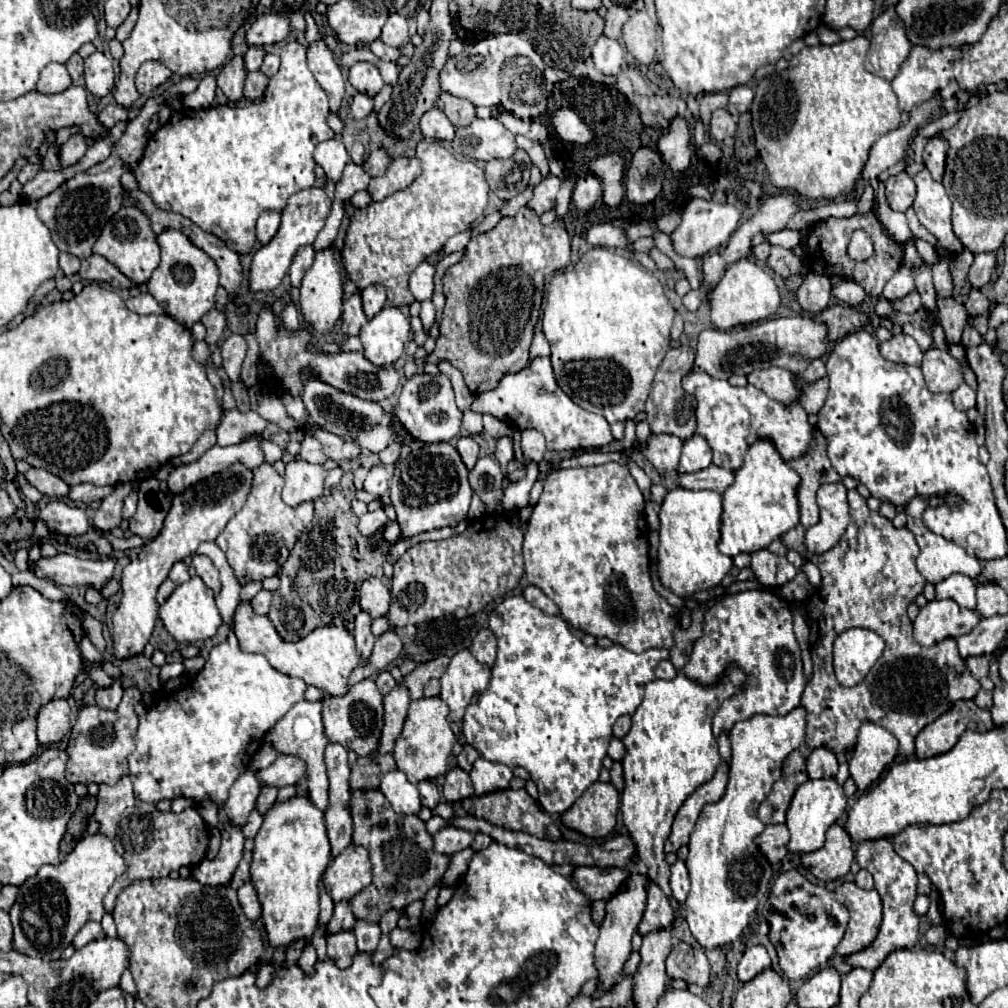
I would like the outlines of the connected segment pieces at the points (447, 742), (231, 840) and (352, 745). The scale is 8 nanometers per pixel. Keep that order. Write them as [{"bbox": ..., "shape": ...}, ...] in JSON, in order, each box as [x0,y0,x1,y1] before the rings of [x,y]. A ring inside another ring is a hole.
[{"bbox":[394,696,456,784],"shape":[[[440,696],[420,698],[420,700],[410,702],[404,730],[398,736],[396,746],[394,746],[394,760],[396,760],[398,770],[402,770],[412,784],[422,782],[422,780],[434,780],[446,774],[448,756],[452,754],[452,746],[456,742],[456,736],[450,730],[448,712],[450,710],[444,704],[444,700],[440,700]]]},{"bbox":[192,826,244,886],"shape":[[[226,826],[222,832],[222,846],[216,858],[204,858],[196,868],[192,868],[194,878],[204,886],[226,886],[242,860],[244,836],[236,826]]]},{"bbox":[322,678,382,756],"shape":[[[372,678],[360,680],[354,684],[348,694],[340,698],[326,698],[324,700],[324,710],[322,710],[322,720],[324,720],[324,732],[330,742],[338,742],[346,746],[348,750],[354,750],[358,756],[368,756],[378,748],[380,740],[380,730],[382,730],[382,694],[376,688],[376,682]]]}]

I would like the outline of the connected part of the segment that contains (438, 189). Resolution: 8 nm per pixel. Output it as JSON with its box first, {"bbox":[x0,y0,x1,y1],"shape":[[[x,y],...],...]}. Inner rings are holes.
{"bbox":[342,140,488,306],"shape":[[[422,140],[416,146],[422,162],[422,174],[404,190],[394,192],[382,202],[358,209],[350,218],[344,236],[342,264],[348,278],[362,290],[370,284],[382,284],[394,306],[408,306],[414,296],[408,290],[412,270],[426,256],[440,252],[444,242],[470,228],[488,206],[488,182],[476,162],[456,160],[444,146],[434,140]]]}

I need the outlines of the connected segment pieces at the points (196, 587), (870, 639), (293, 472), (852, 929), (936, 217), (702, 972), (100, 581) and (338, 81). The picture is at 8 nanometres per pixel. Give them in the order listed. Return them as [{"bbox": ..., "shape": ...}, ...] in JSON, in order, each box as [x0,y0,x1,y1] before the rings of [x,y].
[{"bbox":[160,578,222,642],"shape":[[[190,578],[188,582],[180,584],[172,596],[160,606],[160,618],[166,626],[166,630],[178,640],[178,642],[198,642],[198,640],[208,640],[216,636],[218,628],[222,626],[222,618],[218,614],[218,608],[214,604],[214,592],[198,578]]]},{"bbox":[834,628,884,686],"shape":[[[850,628],[834,640],[834,674],[842,686],[856,686],[884,652],[884,640],[866,628]]]},{"bbox":[282,460,326,506],"shape":[[[294,460],[285,468],[285,484],[282,500],[288,506],[300,506],[302,502],[314,502],[324,494],[326,468],[322,464],[308,464]]]},{"bbox":[834,882,882,956],"shape":[[[844,882],[834,896],[850,912],[850,922],[836,952],[848,956],[872,944],[882,922],[882,900],[876,890],[862,890],[854,882]]]},{"bbox":[914,170,964,254],"shape":[[[922,170],[920,174],[914,176],[916,182],[916,200],[914,200],[914,210],[920,220],[920,224],[936,236],[938,244],[950,252],[950,254],[960,254],[964,252],[962,242],[956,238],[952,232],[950,224],[950,212],[952,212],[952,202],[942,186],[942,182],[932,180],[928,170]]]},{"bbox":[666,942,710,988],"shape":[[[686,942],[672,948],[672,954],[666,960],[666,970],[670,978],[682,978],[688,984],[696,984],[702,988],[710,986],[710,966],[706,954],[702,950],[694,950]]]},{"bbox":[30,554,114,590],"shape":[[[56,554],[52,558],[36,560],[30,570],[38,578],[50,578],[60,586],[82,584],[100,590],[112,578],[114,560],[90,560],[74,554]]]},{"bbox":[300,6,344,114],"shape":[[[302,6],[300,12],[306,18],[306,42],[308,42],[308,68],[312,68],[312,74],[316,76],[318,84],[328,92],[330,98],[330,110],[338,114],[344,98],[344,78],[340,72],[340,66],[334,60],[332,50],[324,44],[324,38],[318,32],[318,26],[314,18],[308,14],[308,10]]]}]

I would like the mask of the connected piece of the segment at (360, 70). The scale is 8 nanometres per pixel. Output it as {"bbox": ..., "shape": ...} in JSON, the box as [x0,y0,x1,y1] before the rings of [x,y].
{"bbox":[348,62,384,98],"shape":[[[358,62],[350,68],[350,76],[348,76],[348,82],[362,94],[374,98],[384,82],[382,82],[382,76],[378,72],[378,68],[372,64],[372,62]]]}

